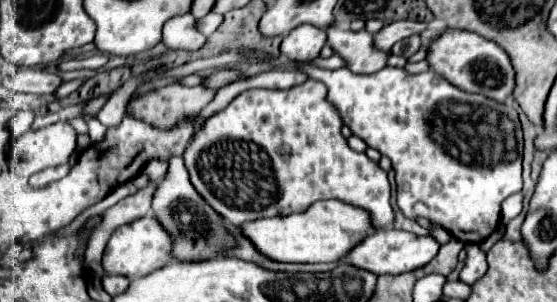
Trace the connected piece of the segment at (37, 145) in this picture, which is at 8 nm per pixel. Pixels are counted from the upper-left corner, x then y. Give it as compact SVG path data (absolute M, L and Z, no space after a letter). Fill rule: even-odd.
M62 122L50 124L40 130L30 130L16 138L16 158L26 158L28 170L22 174L34 174L48 166L68 162L76 148L76 132ZM32 162L32 166L30 166Z

